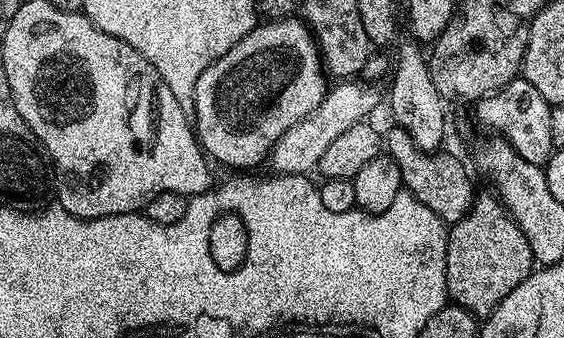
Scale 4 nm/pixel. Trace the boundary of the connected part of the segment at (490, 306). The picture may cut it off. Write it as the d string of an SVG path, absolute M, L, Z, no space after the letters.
M477 195L473 199L472 207L468 213L448 228L448 249L446 250L446 286L448 287L448 298L453 304L465 308L477 318L486 318L522 282L534 271L534 261L530 242L526 242L526 234L514 222L512 215L504 209L499 196Z

